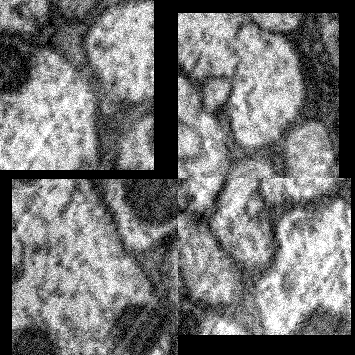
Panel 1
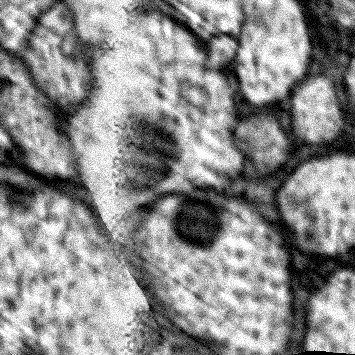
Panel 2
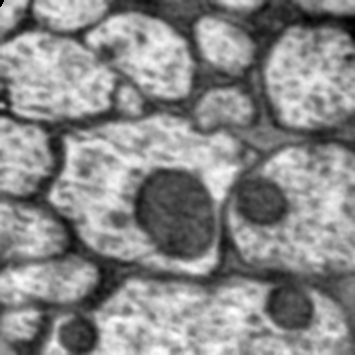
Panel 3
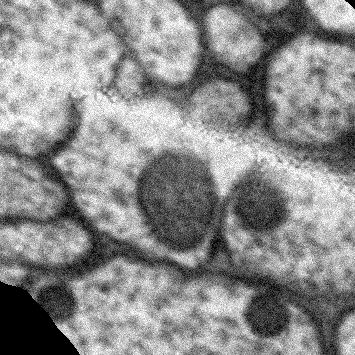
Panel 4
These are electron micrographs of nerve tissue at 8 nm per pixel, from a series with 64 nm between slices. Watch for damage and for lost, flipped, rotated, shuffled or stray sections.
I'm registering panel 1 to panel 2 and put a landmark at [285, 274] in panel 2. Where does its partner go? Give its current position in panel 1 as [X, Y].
[92, 119]

